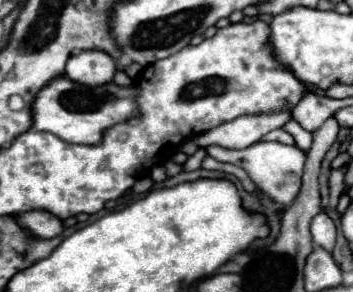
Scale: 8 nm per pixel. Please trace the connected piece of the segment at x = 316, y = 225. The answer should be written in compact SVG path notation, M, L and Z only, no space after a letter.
M320 212L314 216L312 224L310 224L310 232L314 238L314 244L318 244L320 248L332 252L334 242L336 242L336 226L332 222L332 218L326 212Z

